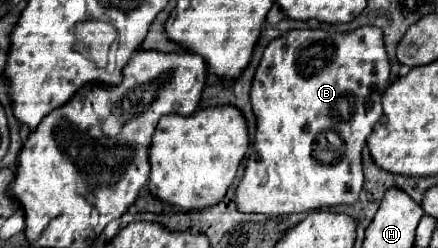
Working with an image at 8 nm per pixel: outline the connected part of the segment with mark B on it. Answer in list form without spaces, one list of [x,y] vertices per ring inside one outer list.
[[[364,25],[350,33],[324,29],[292,29],[274,39],[256,69],[252,81],[252,109],[256,115],[256,139],[246,163],[246,173],[236,187],[236,203],[244,213],[290,215],[320,207],[356,203],[364,185],[362,149],[382,117],[382,95],[390,85],[390,61],[384,33]]]

